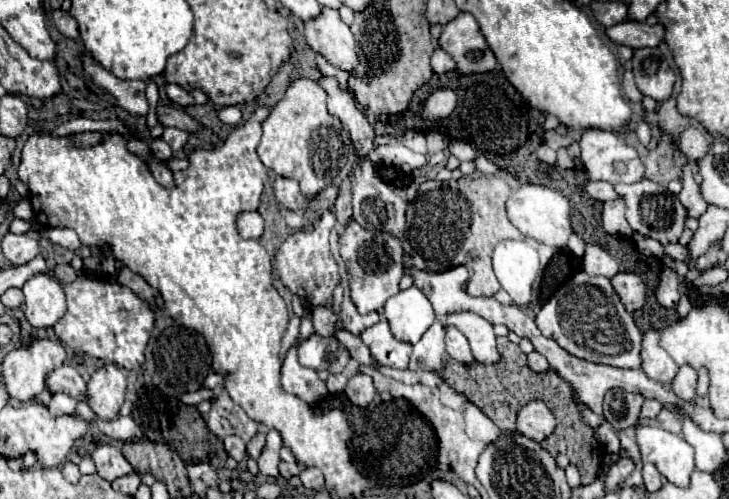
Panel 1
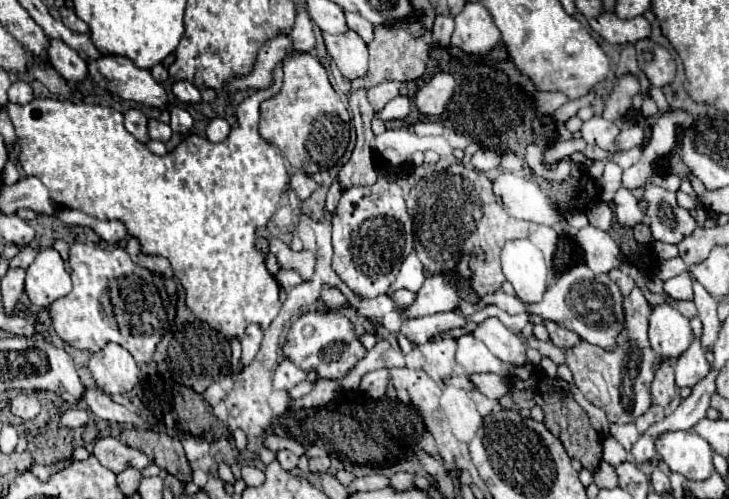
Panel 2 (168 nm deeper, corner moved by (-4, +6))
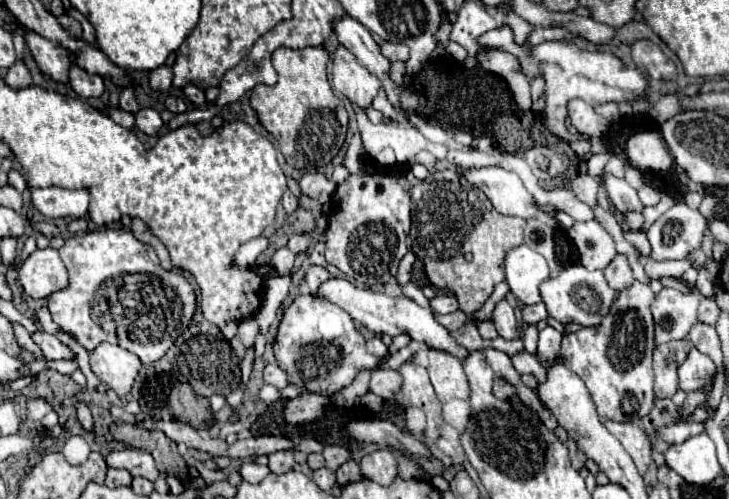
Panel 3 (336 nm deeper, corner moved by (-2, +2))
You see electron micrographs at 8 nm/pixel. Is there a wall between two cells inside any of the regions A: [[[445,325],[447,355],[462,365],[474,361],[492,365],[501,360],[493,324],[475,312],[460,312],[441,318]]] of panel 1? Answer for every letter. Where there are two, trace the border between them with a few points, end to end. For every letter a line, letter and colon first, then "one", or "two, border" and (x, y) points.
A: two, border (445, 326), (453, 325), (465, 337), (475, 360)

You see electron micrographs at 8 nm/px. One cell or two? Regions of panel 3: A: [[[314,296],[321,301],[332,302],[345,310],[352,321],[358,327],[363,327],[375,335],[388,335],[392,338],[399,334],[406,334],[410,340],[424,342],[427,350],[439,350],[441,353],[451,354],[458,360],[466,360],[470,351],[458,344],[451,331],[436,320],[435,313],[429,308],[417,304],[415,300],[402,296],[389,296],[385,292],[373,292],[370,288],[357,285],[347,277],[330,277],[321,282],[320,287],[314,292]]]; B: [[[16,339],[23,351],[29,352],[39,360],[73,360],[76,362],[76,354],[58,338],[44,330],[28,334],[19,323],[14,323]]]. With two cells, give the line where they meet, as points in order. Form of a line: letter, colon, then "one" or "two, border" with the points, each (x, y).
A: one
B: two, border (32, 336), (33, 341), (41, 350), (45, 359)

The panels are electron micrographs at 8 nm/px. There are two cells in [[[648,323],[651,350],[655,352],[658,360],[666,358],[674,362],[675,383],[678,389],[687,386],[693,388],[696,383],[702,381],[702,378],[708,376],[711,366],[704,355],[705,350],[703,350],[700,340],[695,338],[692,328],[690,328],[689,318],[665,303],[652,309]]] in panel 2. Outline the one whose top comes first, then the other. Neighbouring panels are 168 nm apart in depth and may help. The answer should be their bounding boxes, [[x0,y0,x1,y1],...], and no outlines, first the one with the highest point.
[[648,303,695,361],[674,338,711,389]]

